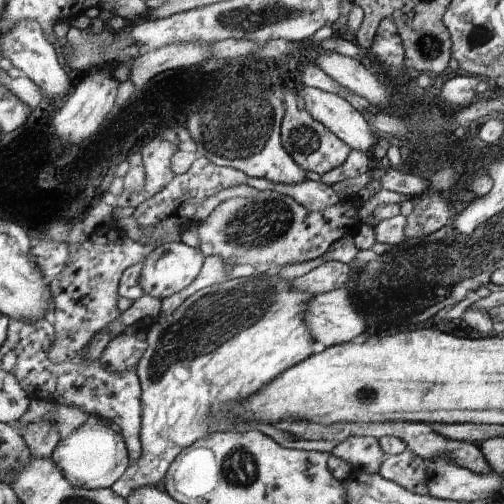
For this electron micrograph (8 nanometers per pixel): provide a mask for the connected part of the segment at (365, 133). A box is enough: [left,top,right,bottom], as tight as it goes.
[297,84,373,152]

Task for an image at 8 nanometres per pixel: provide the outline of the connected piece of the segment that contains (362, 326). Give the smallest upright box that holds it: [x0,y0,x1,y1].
[302,287,369,347]

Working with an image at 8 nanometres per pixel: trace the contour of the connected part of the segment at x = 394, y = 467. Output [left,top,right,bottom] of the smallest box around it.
[379,449,427,495]

